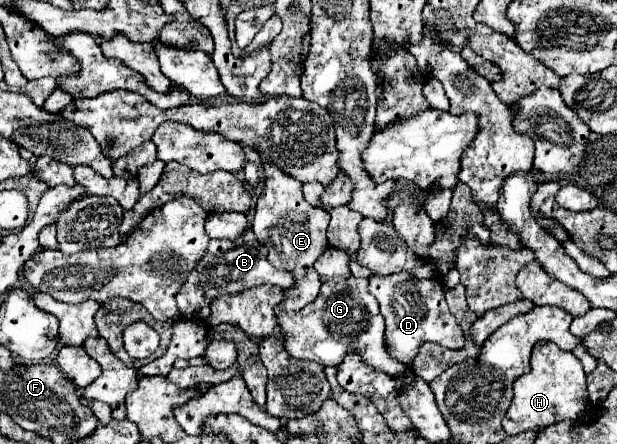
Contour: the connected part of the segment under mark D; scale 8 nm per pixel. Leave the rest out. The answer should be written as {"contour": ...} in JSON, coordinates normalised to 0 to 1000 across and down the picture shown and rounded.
{"contour":[[[660,610],[627,624],[605,619],[598,628],[598,655],[614,678],[618,705],[624,714],[624,773],[637,809],[650,818],[666,818],[679,782],[692,768],[703,768],[726,786],[750,786],[754,755],[744,741],[741,718],[731,709],[721,682],[718,642],[708,628],[676,628]]]}

